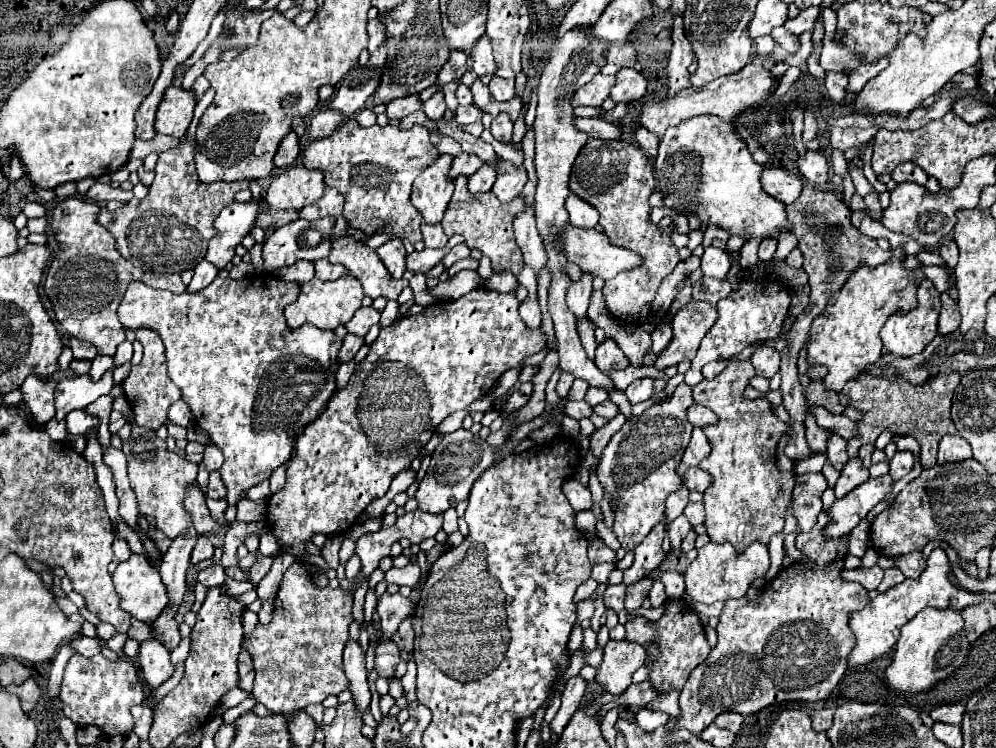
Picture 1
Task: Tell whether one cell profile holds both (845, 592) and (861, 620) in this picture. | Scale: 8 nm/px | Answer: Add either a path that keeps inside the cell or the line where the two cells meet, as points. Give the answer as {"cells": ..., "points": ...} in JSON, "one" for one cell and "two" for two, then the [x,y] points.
{"cells":"two","points":[[848,669],[847,658],[855,647],[855,637],[851,628],[849,628],[849,616],[854,611],[865,608],[870,601]]}

